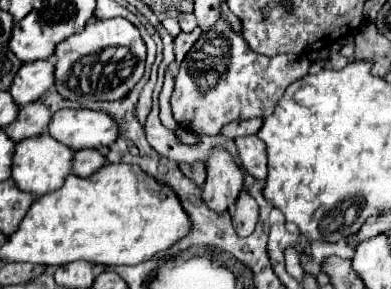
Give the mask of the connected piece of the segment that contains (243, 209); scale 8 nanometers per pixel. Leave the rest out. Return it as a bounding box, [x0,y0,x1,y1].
[233,190,259,238]

